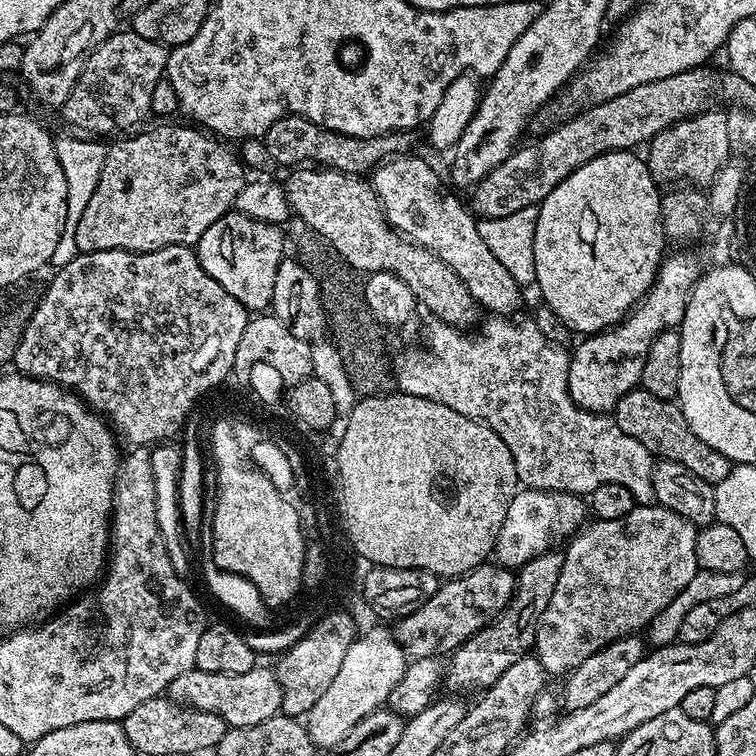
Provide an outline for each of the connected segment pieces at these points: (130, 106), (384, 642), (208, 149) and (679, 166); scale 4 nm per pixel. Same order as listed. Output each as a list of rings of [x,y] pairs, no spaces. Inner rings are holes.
[[[134,31],[113,32],[88,54],[78,82],[74,82],[74,90],[70,90],[70,98],[66,98],[64,103],[62,115],[65,122],[73,124],[76,127],[73,129],[96,138],[135,129],[135,124],[151,113],[150,94],[154,94],[154,86],[165,79],[168,54],[167,47],[139,37]]]
[[[372,628],[368,633],[357,635],[356,640],[346,652],[346,658],[334,682],[330,682],[328,689],[314,702],[306,717],[306,727],[310,738],[317,749],[323,750],[330,746],[338,746],[366,714],[385,707],[390,698],[390,690],[402,682],[404,671],[410,663],[404,647],[396,641],[395,635],[384,628]]]
[[[176,122],[161,123],[164,124],[161,128],[152,128],[149,132],[137,131],[125,135],[120,138],[125,140],[118,141],[113,148],[105,151],[98,186],[94,194],[90,194],[90,202],[86,202],[86,210],[82,210],[82,218],[76,227],[77,253],[102,250],[153,252],[175,244],[194,246],[202,234],[206,234],[206,230],[218,222],[218,218],[233,211],[238,194],[246,183],[244,168],[239,160],[241,157],[235,151],[232,153],[230,149],[223,148],[219,139],[195,127],[183,128],[180,124],[172,123]]]
[[[703,110],[663,129],[646,144],[646,163],[650,174],[658,182],[685,180],[688,186],[711,186],[724,164],[729,162],[732,152],[730,134],[726,130],[727,121],[728,117],[723,111]]]

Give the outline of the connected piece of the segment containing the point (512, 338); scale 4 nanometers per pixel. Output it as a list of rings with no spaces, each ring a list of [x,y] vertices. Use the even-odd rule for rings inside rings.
[[[495,314],[489,315],[487,319],[488,321],[484,325],[482,325],[483,323],[479,325],[479,328],[481,327],[480,332],[474,332],[476,330],[461,330],[441,320],[429,319],[429,324],[424,328],[424,344],[428,347],[428,352],[408,352],[401,360],[398,360],[394,368],[395,387],[399,391],[411,396],[430,398],[434,402],[442,402],[446,406],[458,410],[458,414],[462,414],[466,418],[483,421],[483,423],[487,424],[490,430],[494,430],[494,434],[498,434],[498,438],[502,438],[502,442],[506,442],[510,455],[514,457],[514,470],[518,474],[523,487],[537,488],[547,492],[569,492],[575,496],[583,497],[598,486],[602,486],[602,482],[619,482],[620,485],[626,486],[630,490],[630,494],[634,494],[637,505],[653,503],[656,495],[654,494],[654,482],[652,481],[652,465],[654,463],[652,453],[646,450],[646,446],[642,446],[642,442],[630,438],[630,434],[625,434],[622,426],[618,426],[611,415],[582,410],[572,401],[568,393],[569,353],[561,345],[547,340],[542,334],[542,330],[536,328],[535,323],[515,324],[517,322],[515,319]]]

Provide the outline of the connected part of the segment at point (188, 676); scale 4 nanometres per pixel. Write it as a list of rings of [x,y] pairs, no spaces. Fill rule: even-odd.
[[[257,666],[246,674],[210,674],[201,668],[191,668],[186,674],[178,674],[170,682],[167,695],[171,699],[192,705],[198,710],[210,710],[228,723],[229,728],[258,726],[266,718],[274,718],[282,706],[282,686],[271,667]]]

